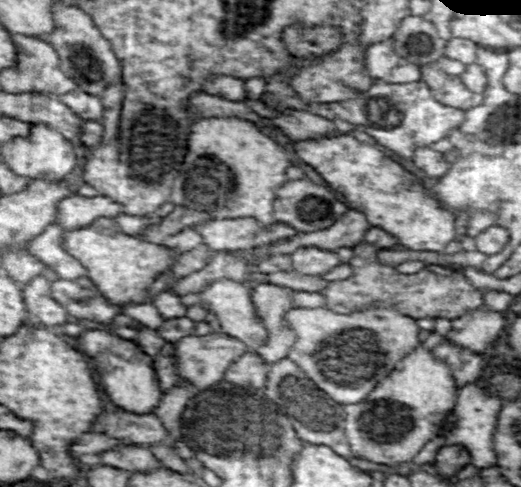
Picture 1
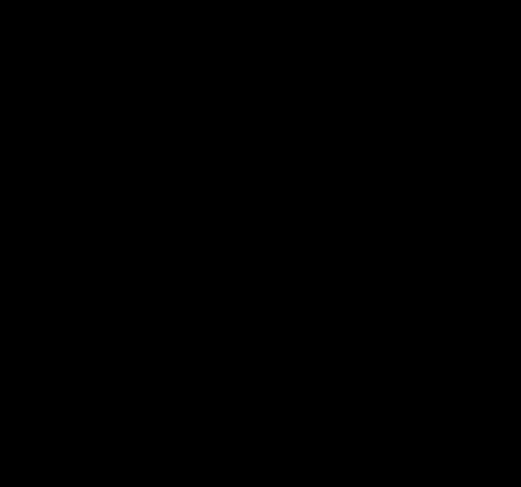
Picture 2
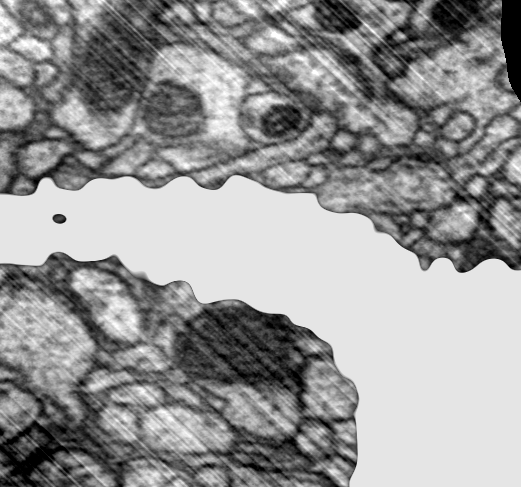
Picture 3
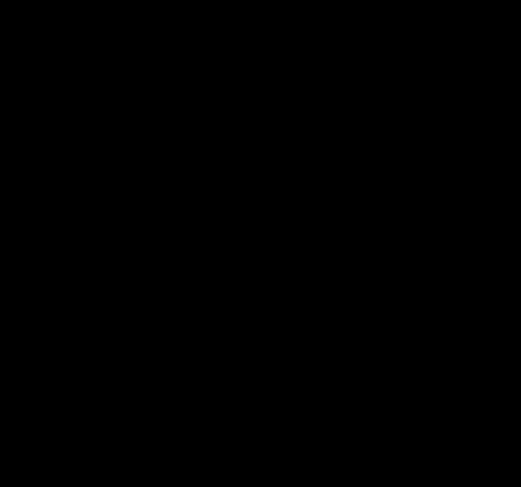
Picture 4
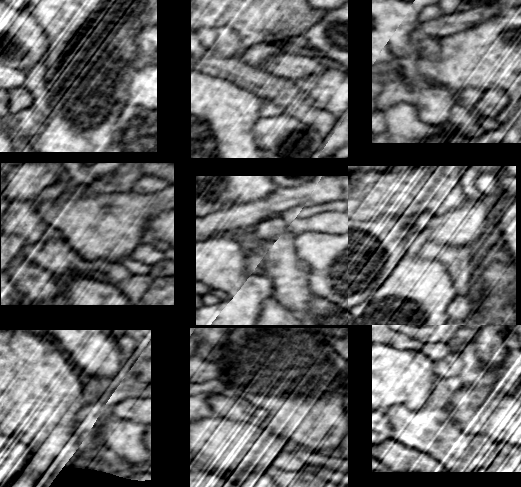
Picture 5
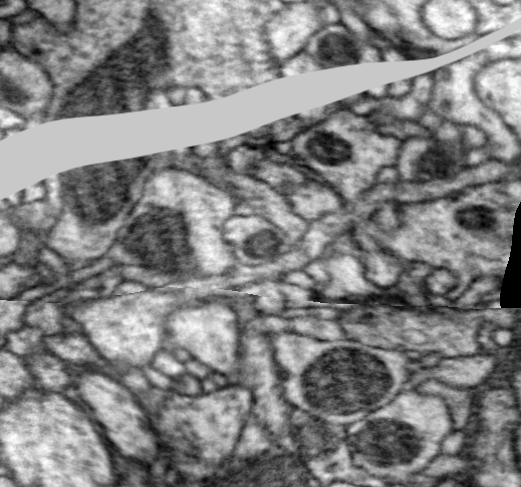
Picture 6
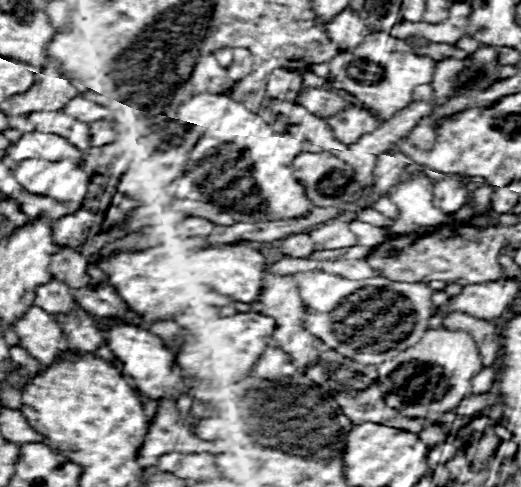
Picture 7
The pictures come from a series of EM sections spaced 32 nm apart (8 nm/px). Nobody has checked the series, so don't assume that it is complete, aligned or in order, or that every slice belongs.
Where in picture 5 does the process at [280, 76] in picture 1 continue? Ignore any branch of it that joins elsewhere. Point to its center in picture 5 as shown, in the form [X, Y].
[229, 43]

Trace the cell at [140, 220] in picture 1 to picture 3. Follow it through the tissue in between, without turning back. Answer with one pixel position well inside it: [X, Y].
[93, 160]

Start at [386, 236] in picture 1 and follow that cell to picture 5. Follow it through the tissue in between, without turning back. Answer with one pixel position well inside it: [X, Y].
[376, 124]

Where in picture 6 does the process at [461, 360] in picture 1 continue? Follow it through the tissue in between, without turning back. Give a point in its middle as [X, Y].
[460, 400]

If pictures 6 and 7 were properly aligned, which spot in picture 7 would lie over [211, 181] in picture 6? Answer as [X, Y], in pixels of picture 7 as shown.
[248, 106]

